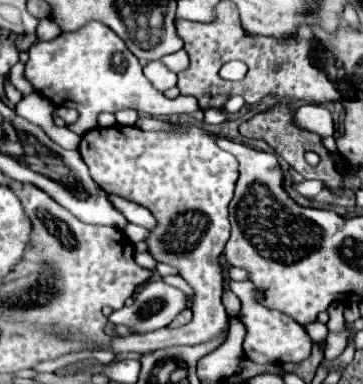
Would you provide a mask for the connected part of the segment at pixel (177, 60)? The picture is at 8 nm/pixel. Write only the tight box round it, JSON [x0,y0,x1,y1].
[161,50,189,74]

